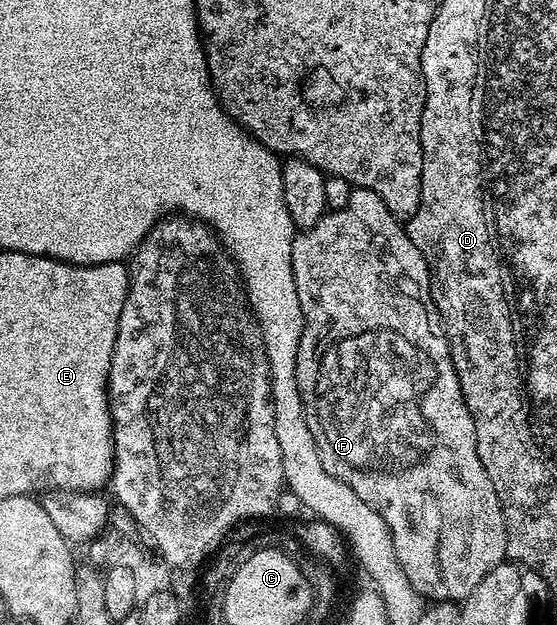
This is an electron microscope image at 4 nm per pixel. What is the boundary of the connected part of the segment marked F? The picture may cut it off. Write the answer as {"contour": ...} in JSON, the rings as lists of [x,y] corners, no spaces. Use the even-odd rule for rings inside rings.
{"contour":[[[353,188],[348,191],[349,199],[338,210],[330,209],[310,230],[300,231],[294,237],[291,248],[291,268],[295,280],[295,292],[299,292],[299,304],[303,308],[303,336],[299,340],[299,356],[295,376],[299,384],[299,396],[303,400],[303,412],[307,416],[307,428],[311,428],[311,436],[315,436],[315,444],[319,448],[319,460],[323,460],[323,468],[331,472],[343,484],[347,484],[359,496],[359,500],[367,500],[383,520],[387,520],[387,528],[391,528],[391,536],[395,544],[395,556],[399,556],[399,564],[403,572],[407,572],[407,580],[411,580],[411,588],[419,592],[421,597],[430,603],[453,602],[464,603],[466,598],[479,588],[479,582],[487,572],[491,572],[500,562],[506,561],[507,532],[503,508],[499,504],[499,496],[493,487],[493,481],[487,476],[487,468],[483,468],[483,460],[477,455],[477,437],[475,424],[471,420],[471,412],[461,395],[459,376],[455,372],[455,364],[449,355],[449,339],[445,336],[445,328],[441,321],[441,313],[433,300],[431,285],[431,268],[427,260],[411,244],[408,229],[402,219],[397,218],[375,196],[375,192]]]}

